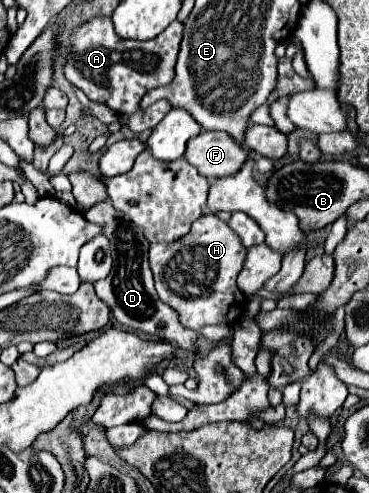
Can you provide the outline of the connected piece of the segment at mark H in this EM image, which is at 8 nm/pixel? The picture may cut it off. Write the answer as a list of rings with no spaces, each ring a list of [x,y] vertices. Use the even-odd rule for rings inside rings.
[[[200,216],[186,238],[166,244],[150,244],[150,266],[158,296],[178,312],[184,328],[202,330],[208,324],[234,324],[244,310],[246,298],[236,286],[238,272],[244,266],[246,248],[238,234],[218,216]],[[244,302],[244,304],[240,304]]]

